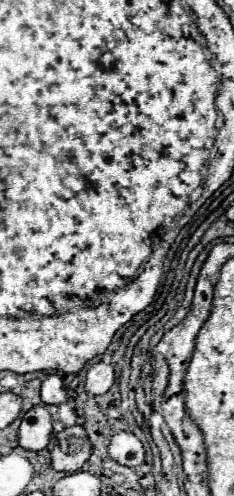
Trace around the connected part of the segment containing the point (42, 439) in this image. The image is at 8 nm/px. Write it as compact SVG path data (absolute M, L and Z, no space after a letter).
M36 405L24 413L20 429L18 429L18 443L22 449L40 451L48 445L52 433L52 419L46 407Z

